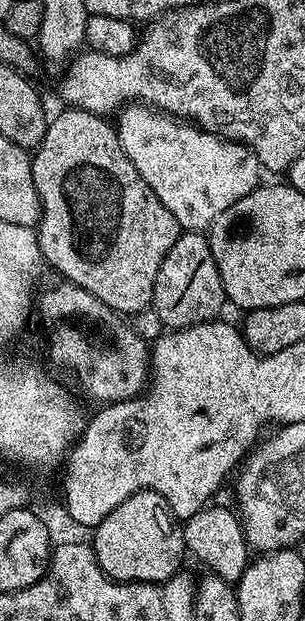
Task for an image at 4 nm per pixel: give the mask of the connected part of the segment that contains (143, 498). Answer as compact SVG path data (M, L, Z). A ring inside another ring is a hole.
M138 491L125 497L125 501L121 501L121 505L113 509L113 513L109 513L109 517L99 522L93 535L95 556L101 569L118 583L163 583L169 577L180 574L182 567L179 566L183 563L183 557L185 558L183 529L167 502L156 491Z

